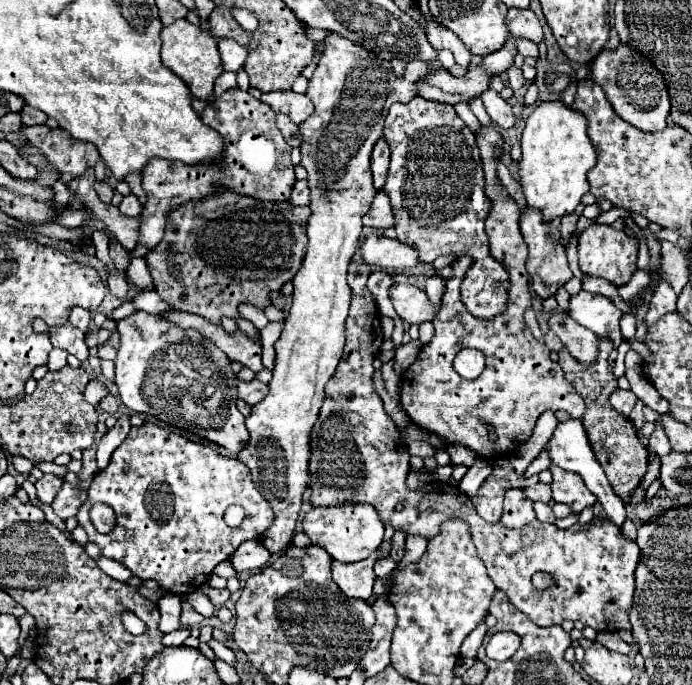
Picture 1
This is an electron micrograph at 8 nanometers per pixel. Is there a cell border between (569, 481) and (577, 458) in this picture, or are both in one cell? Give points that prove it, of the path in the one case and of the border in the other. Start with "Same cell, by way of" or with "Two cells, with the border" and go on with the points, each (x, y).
Two cells, with the border (552, 463), (560, 466), (560, 468), (564, 468), (564, 470), (580, 474), (588, 490), (596, 495), (597, 500)

